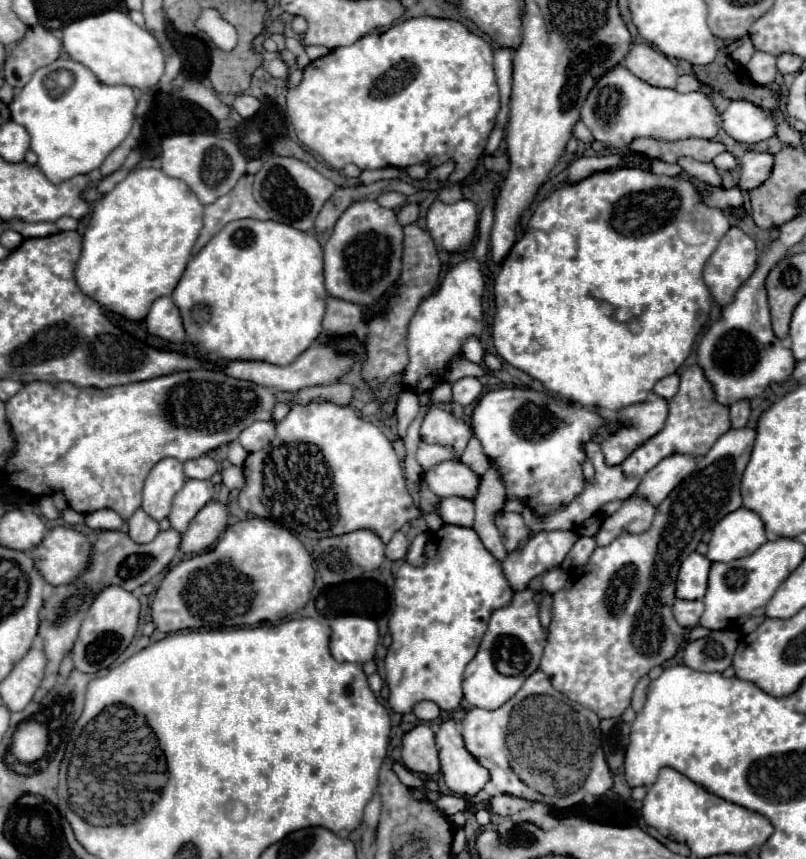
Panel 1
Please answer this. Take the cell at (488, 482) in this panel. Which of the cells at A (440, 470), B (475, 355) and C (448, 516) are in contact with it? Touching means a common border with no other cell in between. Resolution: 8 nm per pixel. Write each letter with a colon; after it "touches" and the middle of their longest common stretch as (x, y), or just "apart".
A: touches (477, 488)
B: apart
C: touches (474, 512)

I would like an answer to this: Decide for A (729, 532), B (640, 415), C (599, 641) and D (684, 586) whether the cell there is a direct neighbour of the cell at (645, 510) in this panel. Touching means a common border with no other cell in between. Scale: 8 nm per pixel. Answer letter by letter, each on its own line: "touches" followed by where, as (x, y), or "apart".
A: apart
B: apart
C: touches (631, 532)
D: apart

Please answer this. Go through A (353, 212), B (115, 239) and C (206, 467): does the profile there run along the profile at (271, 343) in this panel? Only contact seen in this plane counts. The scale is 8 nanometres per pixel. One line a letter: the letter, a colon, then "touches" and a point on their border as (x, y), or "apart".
A: touches (323, 269)
B: touches (180, 277)
C: apart

